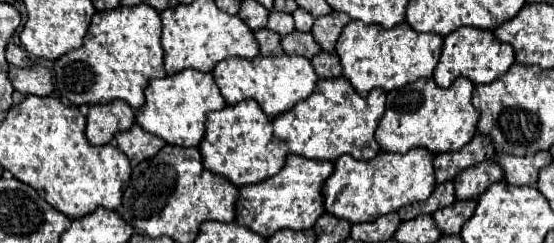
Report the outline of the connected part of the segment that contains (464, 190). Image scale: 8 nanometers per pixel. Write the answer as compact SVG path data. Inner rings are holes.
M485 160L457 174L457 178L453 178L455 198L461 198L461 200L479 198L491 184L501 180L503 180L503 170L493 160Z

